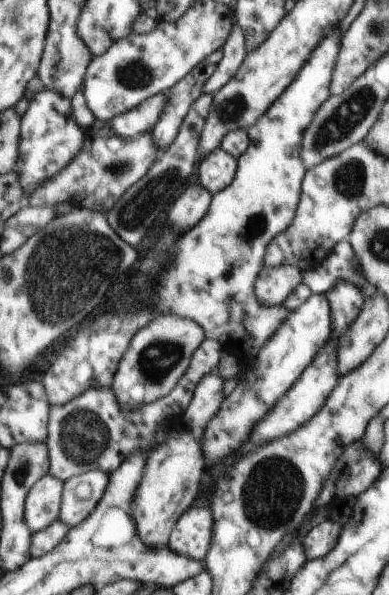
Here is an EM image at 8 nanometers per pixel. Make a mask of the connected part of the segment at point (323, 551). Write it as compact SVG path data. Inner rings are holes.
M325 520L312 528L309 528L306 536L302 537L302 546L308 560L324 557L330 553L340 537L341 525Z

